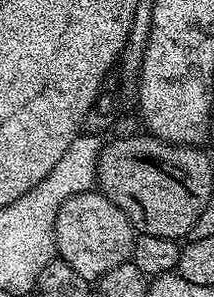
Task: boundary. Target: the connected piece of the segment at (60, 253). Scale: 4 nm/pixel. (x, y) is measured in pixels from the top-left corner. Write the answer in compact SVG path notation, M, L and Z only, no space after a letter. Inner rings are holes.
M100 192L76 194L66 200L55 216L53 229L56 257L62 258L79 276L90 280L100 280L111 268L130 261L133 253L135 231L133 225Z

